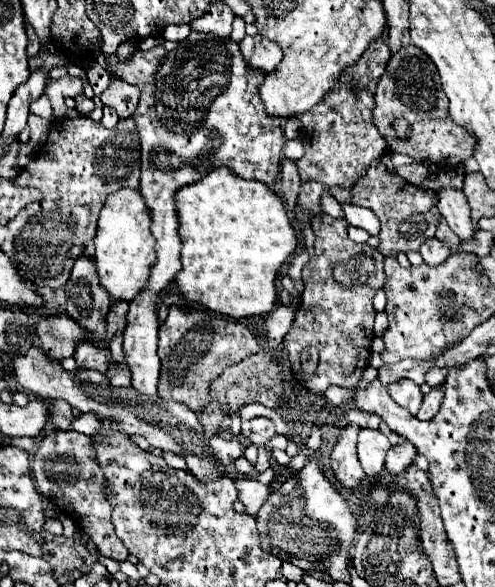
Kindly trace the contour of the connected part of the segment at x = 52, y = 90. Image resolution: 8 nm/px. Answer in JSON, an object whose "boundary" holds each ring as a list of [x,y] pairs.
{"boundary":[[[64,75],[60,79],[50,79],[48,81],[48,87],[46,87],[46,95],[50,99],[54,110],[54,120],[56,119],[72,119],[79,117],[80,113],[76,109],[70,109],[65,105],[64,99],[67,97],[76,97],[80,93],[83,93],[83,82],[76,77],[70,77],[70,75]]]}

